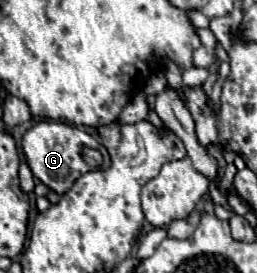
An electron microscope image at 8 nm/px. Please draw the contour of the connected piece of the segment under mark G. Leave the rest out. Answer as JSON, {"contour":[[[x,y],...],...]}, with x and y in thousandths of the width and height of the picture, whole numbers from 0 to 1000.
{"contour":[[[195,440],[140,447],[86,505],[86,549],[101,564],[101,593],[125,623],[125,637],[156,667],[171,667],[187,689],[218,696],[226,711],[249,711],[288,674],[296,652],[311,652],[327,630],[358,623],[358,608],[335,593],[327,542],[366,542],[397,564],[397,579],[405,579],[389,601],[397,623],[412,623],[428,608],[428,579],[420,579],[412,542],[342,484],[304,476],[296,462],[272,462],[257,447],[195,447]]]}

